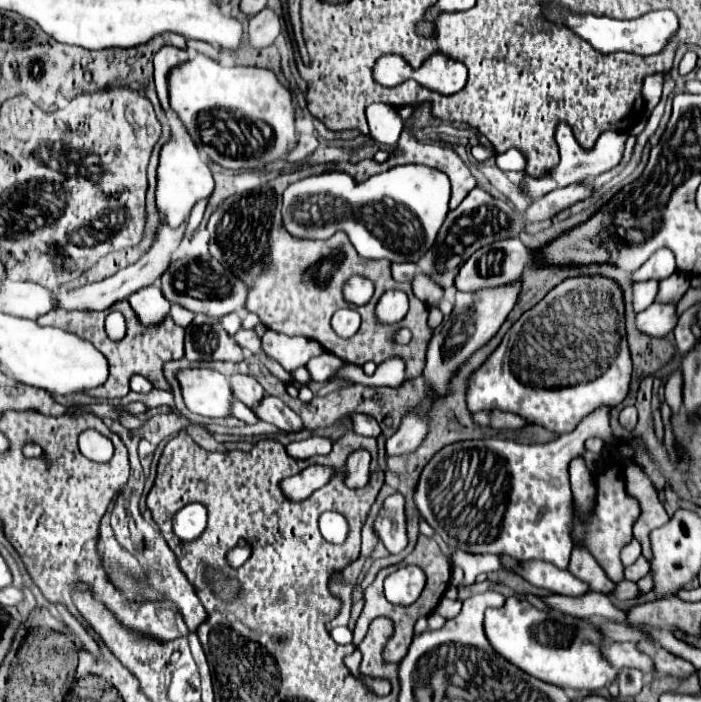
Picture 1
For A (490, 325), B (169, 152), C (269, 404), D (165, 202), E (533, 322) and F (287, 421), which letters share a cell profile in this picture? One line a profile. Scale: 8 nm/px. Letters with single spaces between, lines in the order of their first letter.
A
B D
C F
E

